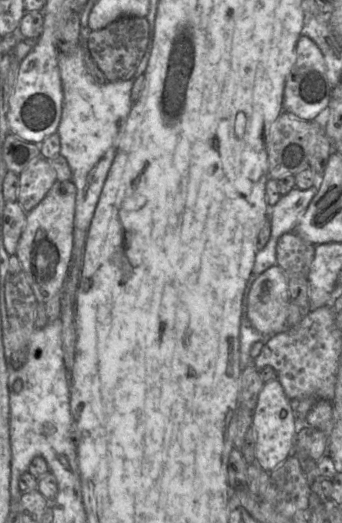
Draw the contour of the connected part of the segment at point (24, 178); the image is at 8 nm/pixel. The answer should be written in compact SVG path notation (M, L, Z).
M39 157L19 173L17 201L26 212L31 211L45 198L56 180L49 160Z

